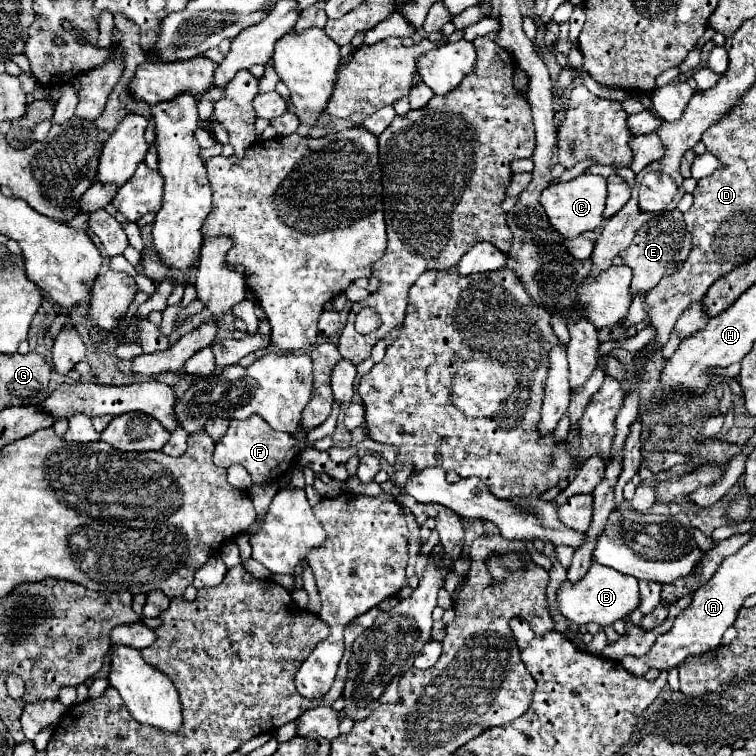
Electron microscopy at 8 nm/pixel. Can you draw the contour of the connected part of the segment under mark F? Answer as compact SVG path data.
M252 415L248 417L248 421L238 421L238 419L230 421L224 437L216 443L214 465L228 469L230 465L238 463L252 475L252 481L256 485L264 485L272 483L282 473L288 473L290 467L294 467L296 463L296 455L298 455L298 441L294 437L270 429L270 425L262 421L262 417Z

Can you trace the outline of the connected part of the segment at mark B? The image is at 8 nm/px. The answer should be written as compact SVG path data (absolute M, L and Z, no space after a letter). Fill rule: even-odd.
M592 563L590 571L586 573L586 577L582 581L578 581L578 585L570 585L570 581L566 581L560 591L558 591L558 603L560 603L560 611L562 615L570 621L570 623L578 623L578 625L586 625L586 623L598 623L602 627L612 625L618 619L624 619L628 615L632 615L634 609L638 609L640 605L640 593L638 593L638 579L618 573L616 569Z

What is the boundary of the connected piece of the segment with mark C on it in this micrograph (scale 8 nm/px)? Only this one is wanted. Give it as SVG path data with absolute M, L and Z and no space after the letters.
M582 173L580 177L568 181L568 183L554 183L550 189L542 191L540 203L550 219L550 225L562 235L562 237L578 237L586 231L594 231L602 225L602 211L606 203L606 179L590 173Z

